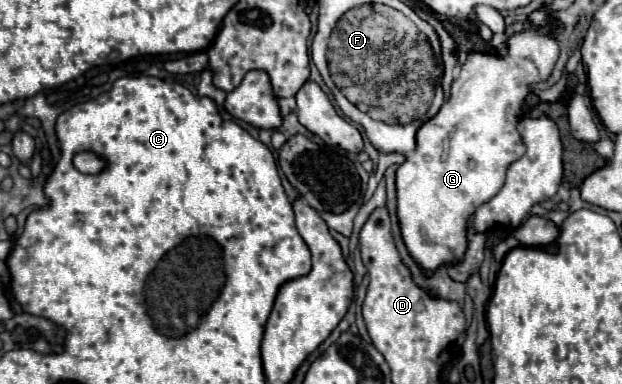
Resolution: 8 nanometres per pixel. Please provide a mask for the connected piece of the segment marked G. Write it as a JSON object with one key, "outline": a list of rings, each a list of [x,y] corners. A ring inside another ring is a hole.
{"outline":[[[532,29],[512,35],[508,47],[510,49],[506,55],[468,55],[458,81],[452,85],[452,95],[448,103],[444,103],[442,109],[418,129],[416,151],[410,153],[396,171],[396,217],[402,241],[410,257],[418,263],[420,269],[426,271],[428,277],[440,265],[454,265],[464,259],[468,247],[466,231],[472,213],[500,191],[506,179],[506,169],[526,153],[516,125],[522,117],[522,103],[530,91],[530,83],[546,81],[560,53],[554,37]]]}

